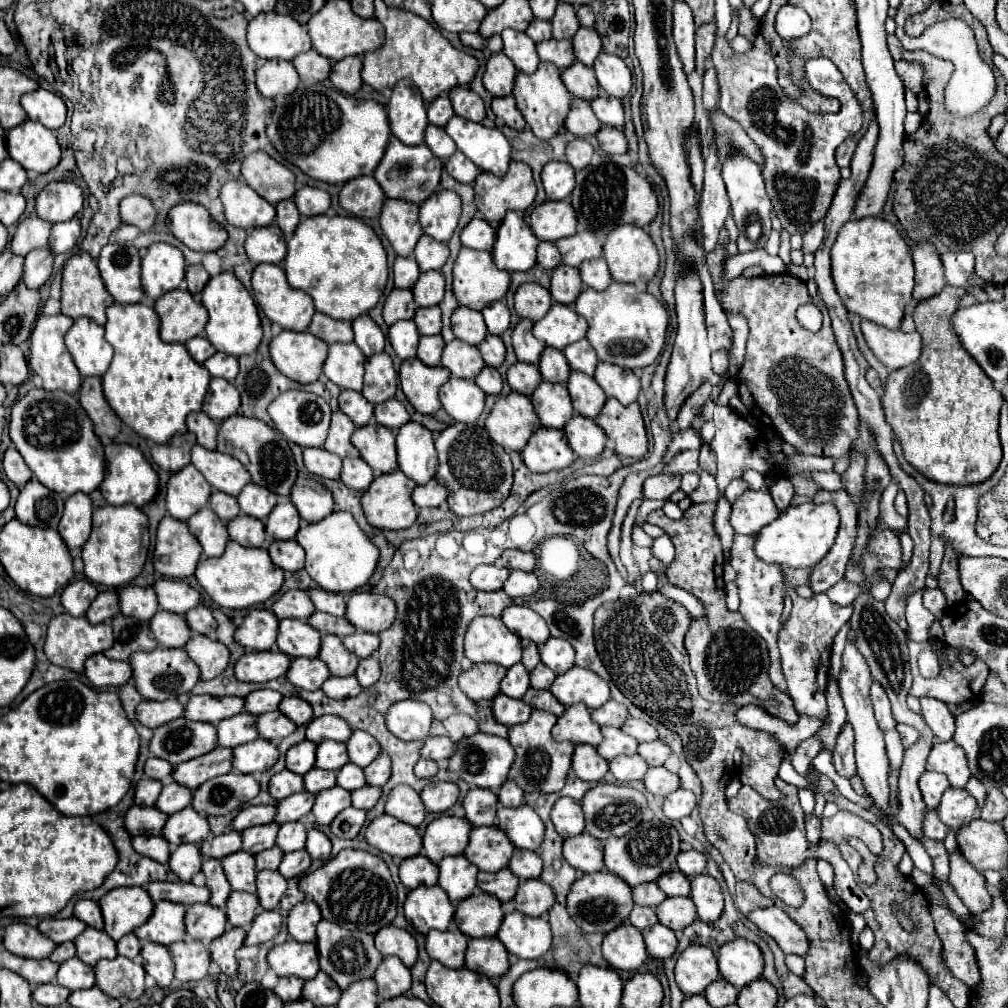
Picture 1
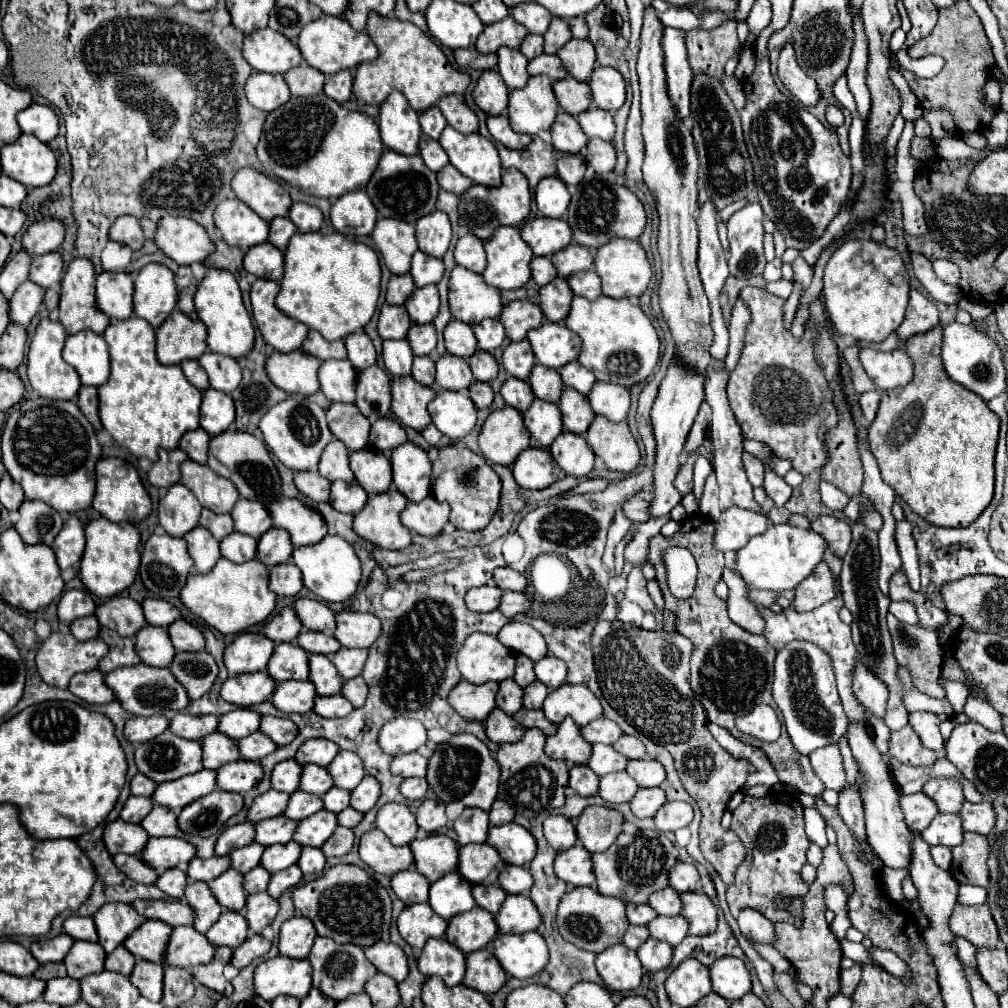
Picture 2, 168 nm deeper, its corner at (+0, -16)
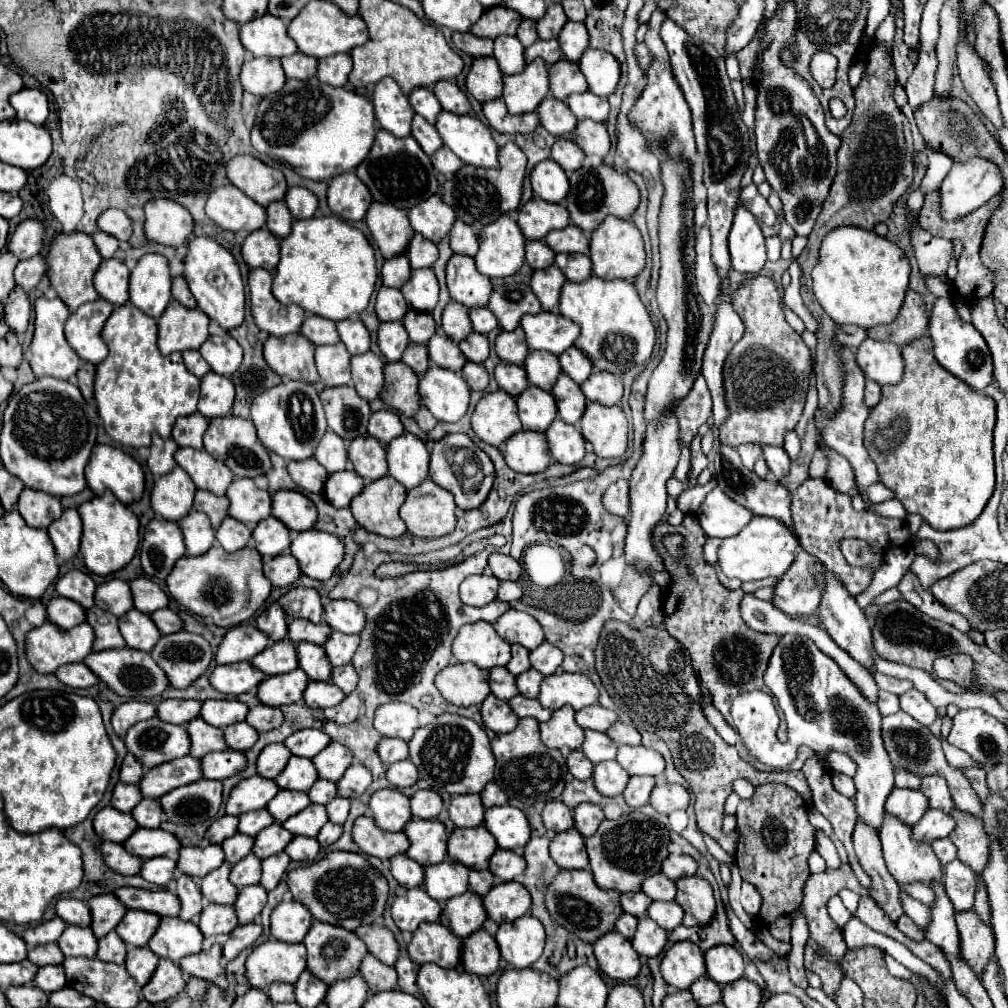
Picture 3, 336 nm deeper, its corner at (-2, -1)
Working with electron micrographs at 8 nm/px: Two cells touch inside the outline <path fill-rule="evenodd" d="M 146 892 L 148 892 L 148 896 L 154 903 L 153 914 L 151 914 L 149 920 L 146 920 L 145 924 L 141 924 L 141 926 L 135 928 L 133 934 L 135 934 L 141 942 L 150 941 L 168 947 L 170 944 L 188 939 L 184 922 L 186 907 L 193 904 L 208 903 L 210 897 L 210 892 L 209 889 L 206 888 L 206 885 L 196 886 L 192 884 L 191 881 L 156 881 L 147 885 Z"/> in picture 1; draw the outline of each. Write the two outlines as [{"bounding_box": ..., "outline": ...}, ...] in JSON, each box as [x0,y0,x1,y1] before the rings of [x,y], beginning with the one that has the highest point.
[{"bounding_box":[146,881,210,907],"outline":[[[156,881],[147,885],[146,892],[148,892],[148,896],[153,903],[168,901],[169,903],[182,904],[186,907],[193,904],[208,903],[210,897],[210,892],[206,885],[196,886],[191,881]]]},{"bounding_box":[133,901,188,946],"outline":[[[159,901],[154,903],[153,914],[145,924],[133,930],[139,941],[150,941],[163,946],[188,939],[185,931],[184,916],[186,906]]]}]

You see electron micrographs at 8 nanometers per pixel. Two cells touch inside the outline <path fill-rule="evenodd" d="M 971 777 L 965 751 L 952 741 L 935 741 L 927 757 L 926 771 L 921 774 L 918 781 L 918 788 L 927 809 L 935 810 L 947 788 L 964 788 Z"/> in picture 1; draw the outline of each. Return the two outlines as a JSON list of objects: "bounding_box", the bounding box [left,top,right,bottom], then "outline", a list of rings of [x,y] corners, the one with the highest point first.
[{"bounding_box":[926,741,972,788],"outline":[[[952,741],[934,742],[927,757],[926,771],[940,772],[951,788],[964,788],[972,777],[965,751]]]},{"bounding_box":[918,771,950,810],"outline":[[[925,771],[919,777],[918,788],[921,790],[922,800],[925,801],[927,809],[935,810],[945,790],[950,788],[950,784],[940,772]]]}]

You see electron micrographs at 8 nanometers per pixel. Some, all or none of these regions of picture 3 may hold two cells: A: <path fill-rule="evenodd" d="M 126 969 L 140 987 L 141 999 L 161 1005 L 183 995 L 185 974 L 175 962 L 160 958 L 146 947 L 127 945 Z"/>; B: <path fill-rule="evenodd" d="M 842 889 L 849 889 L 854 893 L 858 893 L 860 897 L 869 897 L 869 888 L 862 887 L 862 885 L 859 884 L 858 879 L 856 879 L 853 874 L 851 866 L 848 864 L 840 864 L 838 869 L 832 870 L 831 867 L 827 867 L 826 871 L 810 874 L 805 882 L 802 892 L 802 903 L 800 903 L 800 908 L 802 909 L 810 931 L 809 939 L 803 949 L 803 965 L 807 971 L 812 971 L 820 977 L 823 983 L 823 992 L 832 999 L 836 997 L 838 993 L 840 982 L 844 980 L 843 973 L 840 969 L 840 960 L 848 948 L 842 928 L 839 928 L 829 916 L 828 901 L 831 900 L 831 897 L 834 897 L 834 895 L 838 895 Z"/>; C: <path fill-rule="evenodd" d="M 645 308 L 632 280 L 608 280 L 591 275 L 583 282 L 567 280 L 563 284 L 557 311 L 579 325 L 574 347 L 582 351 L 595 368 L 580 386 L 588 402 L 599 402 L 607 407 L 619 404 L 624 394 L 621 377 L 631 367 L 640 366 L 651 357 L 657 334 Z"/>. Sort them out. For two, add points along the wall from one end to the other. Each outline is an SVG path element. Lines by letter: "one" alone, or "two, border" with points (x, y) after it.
A: two, border (160, 958), (154, 971), (140, 988)
B: one
C: two, border (595, 370), (607, 370), (620, 377)

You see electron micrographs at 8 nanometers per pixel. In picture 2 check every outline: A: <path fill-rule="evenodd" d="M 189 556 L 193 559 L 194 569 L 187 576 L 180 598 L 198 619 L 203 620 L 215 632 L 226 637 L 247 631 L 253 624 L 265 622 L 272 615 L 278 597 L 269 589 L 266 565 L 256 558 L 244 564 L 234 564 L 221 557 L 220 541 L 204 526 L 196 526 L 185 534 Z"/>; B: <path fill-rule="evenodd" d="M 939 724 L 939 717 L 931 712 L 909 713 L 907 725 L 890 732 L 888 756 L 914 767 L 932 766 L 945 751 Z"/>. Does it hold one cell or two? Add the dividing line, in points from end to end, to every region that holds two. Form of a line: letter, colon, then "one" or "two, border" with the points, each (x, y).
A: two, border (221, 557), (204, 573), (193, 570)
B: two, border (907, 723), (918, 735), (920, 741), (938, 755)

